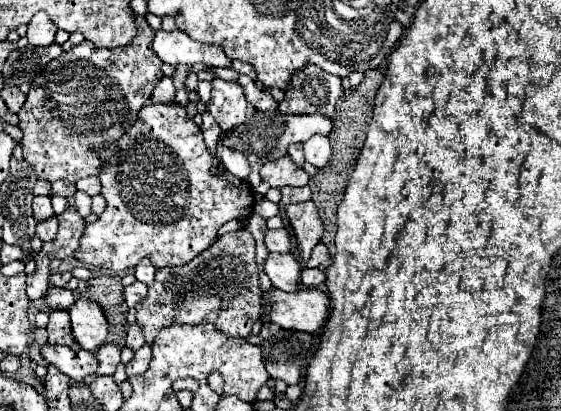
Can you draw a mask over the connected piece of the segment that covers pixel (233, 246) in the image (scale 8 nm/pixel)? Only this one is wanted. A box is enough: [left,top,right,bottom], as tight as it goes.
[136,228,260,344]

